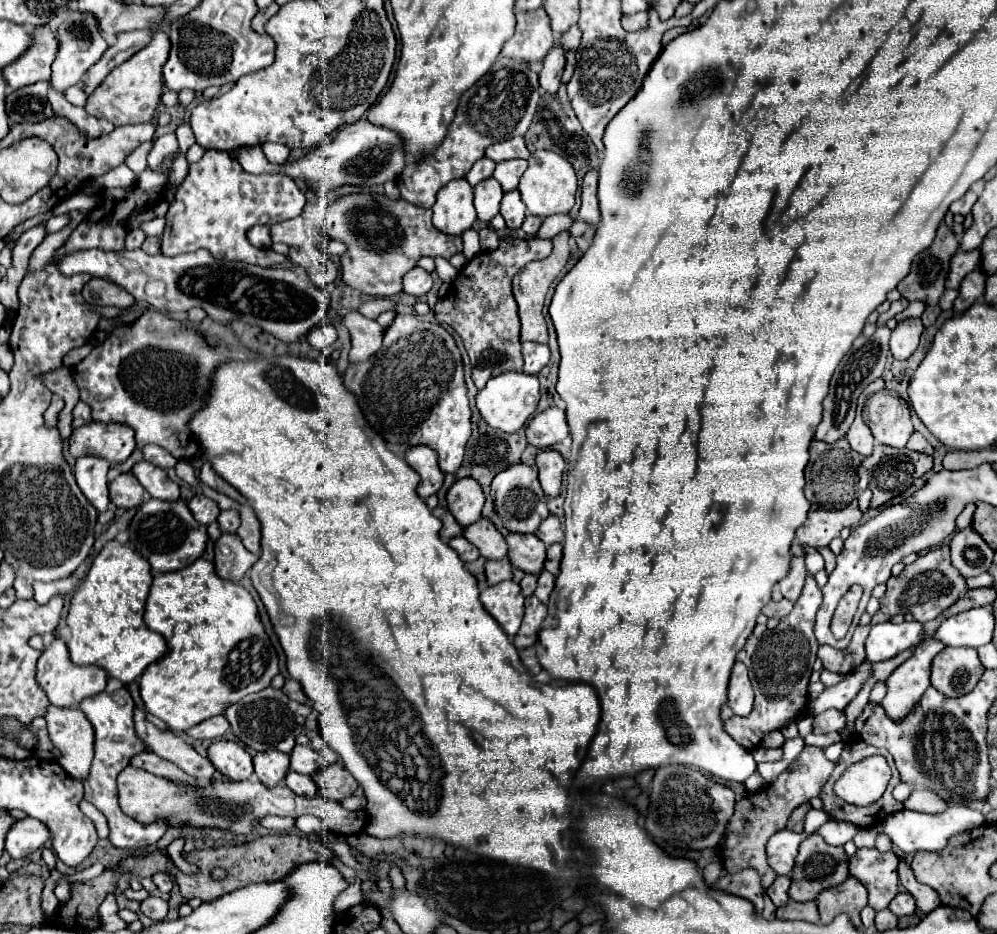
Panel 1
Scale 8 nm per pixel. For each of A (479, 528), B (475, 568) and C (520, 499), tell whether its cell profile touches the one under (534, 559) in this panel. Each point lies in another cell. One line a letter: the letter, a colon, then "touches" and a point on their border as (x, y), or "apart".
A: touches (507, 546)
B: apart
C: touches (522, 533)

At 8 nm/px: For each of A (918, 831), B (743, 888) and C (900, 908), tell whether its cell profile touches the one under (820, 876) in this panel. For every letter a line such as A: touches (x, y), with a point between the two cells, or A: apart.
A: apart
B: apart
C: apart

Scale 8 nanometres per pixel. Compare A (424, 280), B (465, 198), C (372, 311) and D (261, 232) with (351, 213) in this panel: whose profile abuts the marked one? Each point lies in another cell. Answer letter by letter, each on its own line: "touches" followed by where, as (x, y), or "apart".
A: touches (405, 275)
B: touches (439, 229)
C: touches (382, 297)
D: apart

